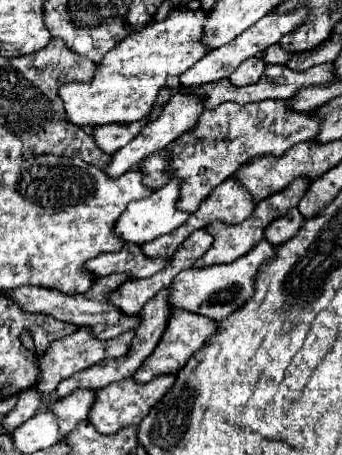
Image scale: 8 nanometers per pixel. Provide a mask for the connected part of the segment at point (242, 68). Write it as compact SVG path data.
M254 56L254 58L250 58L250 60L244 60L244 62L232 72L230 82L232 82L234 86L256 84L256 82L260 80L264 68L266 68L266 62L264 62L262 58L258 58L258 56Z

